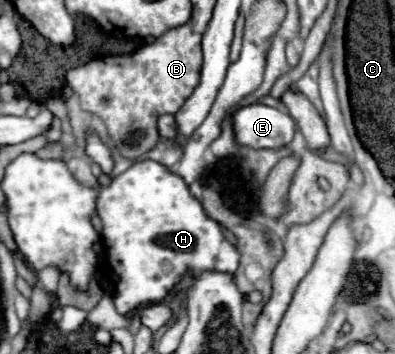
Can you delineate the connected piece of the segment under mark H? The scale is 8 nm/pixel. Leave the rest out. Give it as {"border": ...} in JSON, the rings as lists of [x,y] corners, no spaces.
{"border":[[[152,159],[136,161],[128,171],[114,177],[108,187],[100,189],[98,217],[104,223],[102,237],[106,247],[106,259],[116,281],[116,291],[112,299],[118,313],[128,313],[136,307],[162,301],[168,291],[178,283],[180,275],[188,269],[192,269],[194,273],[202,269],[234,273],[240,265],[238,249],[222,235],[220,225],[206,217],[200,201],[190,195],[184,179]]]}

